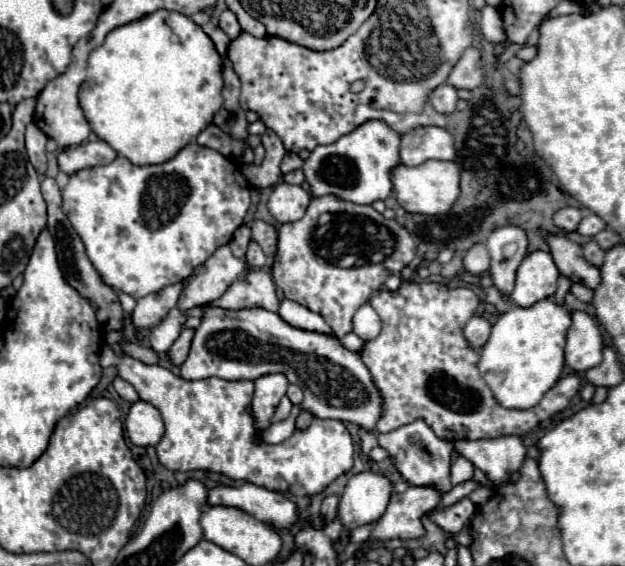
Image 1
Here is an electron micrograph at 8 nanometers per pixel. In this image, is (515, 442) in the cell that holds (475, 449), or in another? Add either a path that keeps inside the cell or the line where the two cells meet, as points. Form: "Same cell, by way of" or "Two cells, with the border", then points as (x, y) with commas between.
Same cell, by way of (500, 444)

